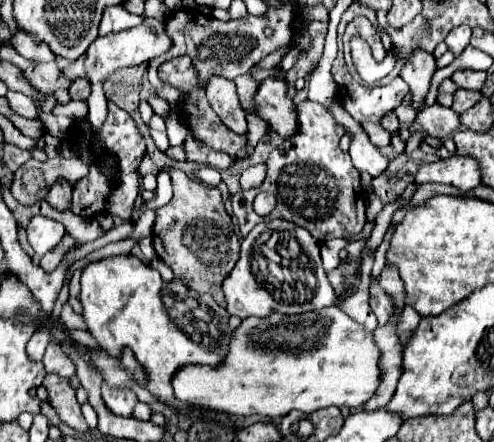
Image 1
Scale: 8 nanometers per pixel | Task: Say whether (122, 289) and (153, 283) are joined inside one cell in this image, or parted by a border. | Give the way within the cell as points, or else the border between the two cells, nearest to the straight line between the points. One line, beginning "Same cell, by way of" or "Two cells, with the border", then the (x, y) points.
Same cell, by way of (136, 279)

